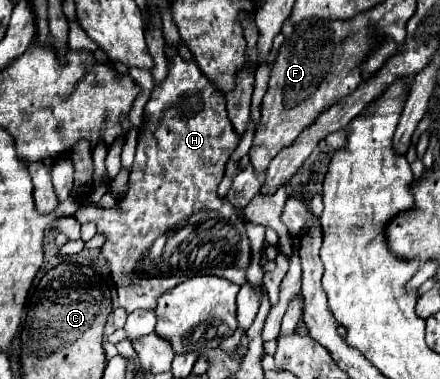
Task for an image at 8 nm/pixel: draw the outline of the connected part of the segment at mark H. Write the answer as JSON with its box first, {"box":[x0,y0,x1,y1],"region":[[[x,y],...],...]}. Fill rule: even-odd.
{"box":[76,48,250,312],"region":[[[174,48],[166,50],[166,54],[172,58],[172,68],[166,80],[154,88],[146,104],[146,120],[138,134],[128,192],[110,210],[90,204],[76,212],[76,218],[94,220],[98,234],[106,238],[100,252],[110,266],[110,276],[118,292],[118,306],[126,312],[134,312],[138,308],[154,310],[160,294],[192,276],[212,274],[242,286],[246,282],[246,266],[250,260],[248,236],[242,220],[236,216],[234,208],[226,208],[228,200],[216,194],[224,176],[224,164],[238,146],[238,136],[228,120],[226,98],[222,92],[212,88],[196,62],[184,62]],[[156,236],[166,236],[162,252],[150,252]]]}

